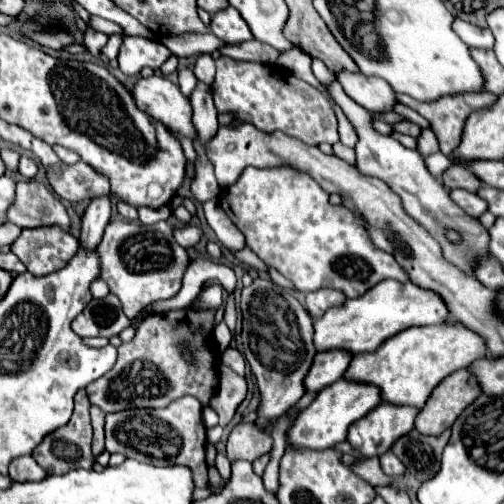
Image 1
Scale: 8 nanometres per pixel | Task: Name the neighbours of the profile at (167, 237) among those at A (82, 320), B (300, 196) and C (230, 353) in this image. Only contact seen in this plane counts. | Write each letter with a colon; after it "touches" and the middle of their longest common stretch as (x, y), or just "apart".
A: touches (121, 306)
B: apart
C: apart

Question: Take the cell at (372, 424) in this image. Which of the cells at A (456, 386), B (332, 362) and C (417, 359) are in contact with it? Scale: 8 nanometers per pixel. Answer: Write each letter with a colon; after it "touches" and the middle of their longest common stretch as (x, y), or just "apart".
A: touches (415, 418)
B: apart
C: touches (401, 403)

